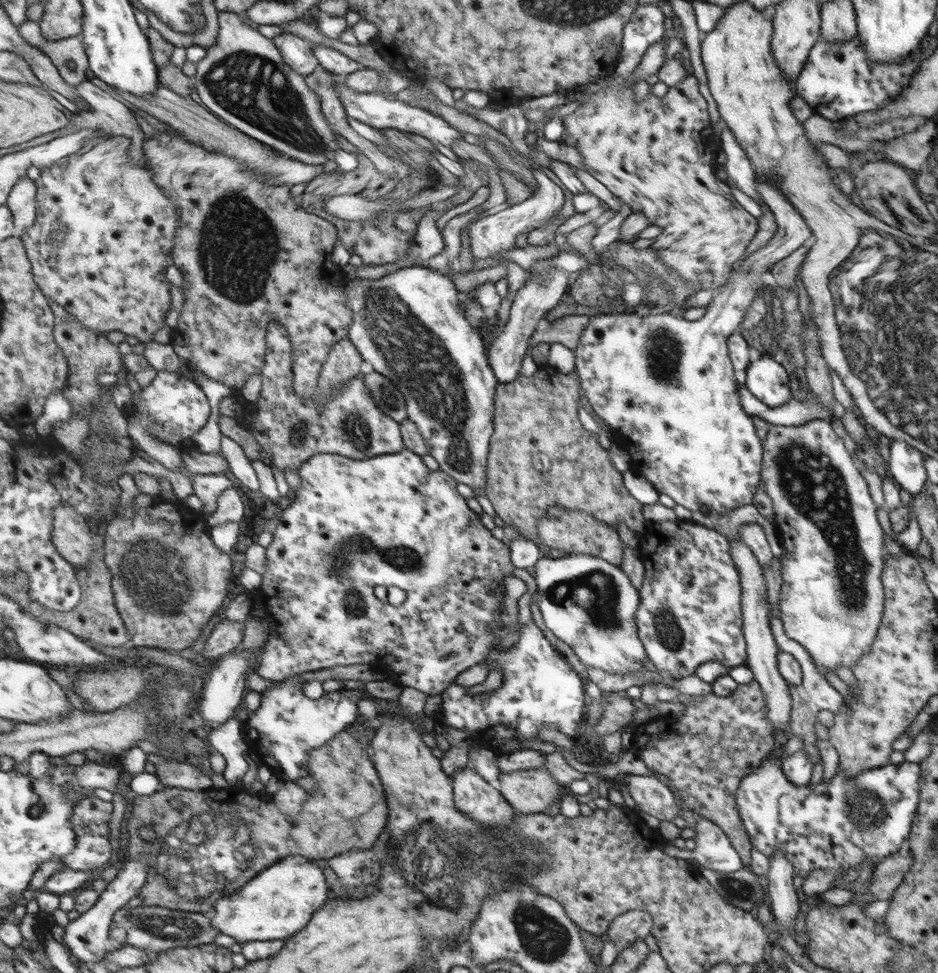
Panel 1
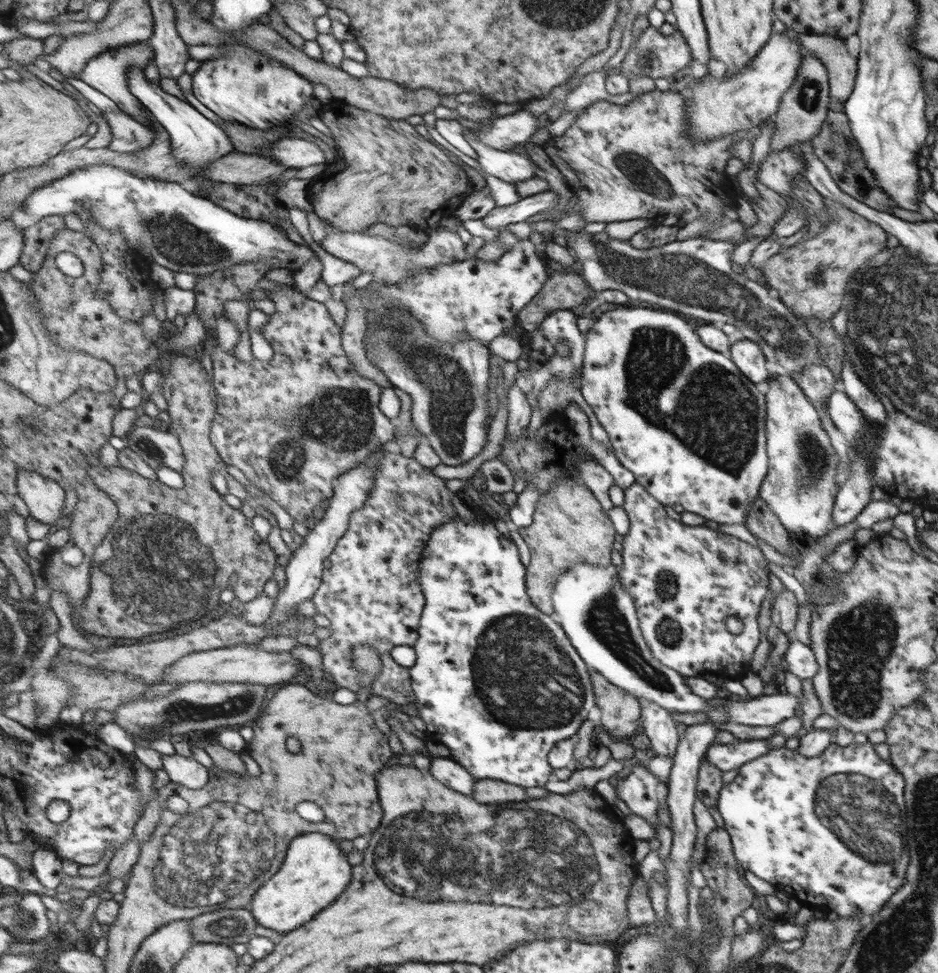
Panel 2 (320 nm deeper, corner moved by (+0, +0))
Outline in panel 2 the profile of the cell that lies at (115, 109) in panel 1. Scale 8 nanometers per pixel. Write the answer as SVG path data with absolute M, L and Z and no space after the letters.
M150 41L132 43L123 47L108 47L103 53L95 56L88 66L81 72L81 79L93 88L107 95L116 102L122 111L135 119L148 123L146 118L147 106L131 89L131 70L133 68L147 68L153 58L156 58L154 45Z

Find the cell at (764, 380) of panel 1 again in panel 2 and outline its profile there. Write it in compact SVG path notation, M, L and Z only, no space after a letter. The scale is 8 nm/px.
M745 339L731 344L731 354L728 356L752 382L768 380L765 354L758 348L758 343Z

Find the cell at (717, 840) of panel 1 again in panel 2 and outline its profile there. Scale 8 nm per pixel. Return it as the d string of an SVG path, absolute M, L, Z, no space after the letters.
M640 698L638 703L641 704L642 731L650 739L655 756L668 756L674 762L679 741L676 722L664 708L644 698Z

